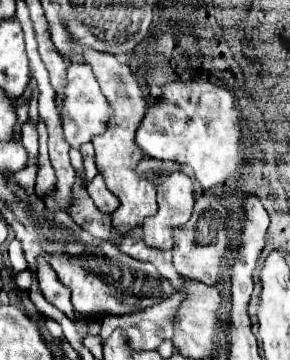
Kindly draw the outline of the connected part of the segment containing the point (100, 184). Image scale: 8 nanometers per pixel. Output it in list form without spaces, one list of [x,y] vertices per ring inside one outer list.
[[[97,175],[93,181],[87,183],[87,193],[91,195],[97,209],[103,213],[113,213],[119,207],[119,199],[105,187],[105,181],[101,179],[101,175]]]

